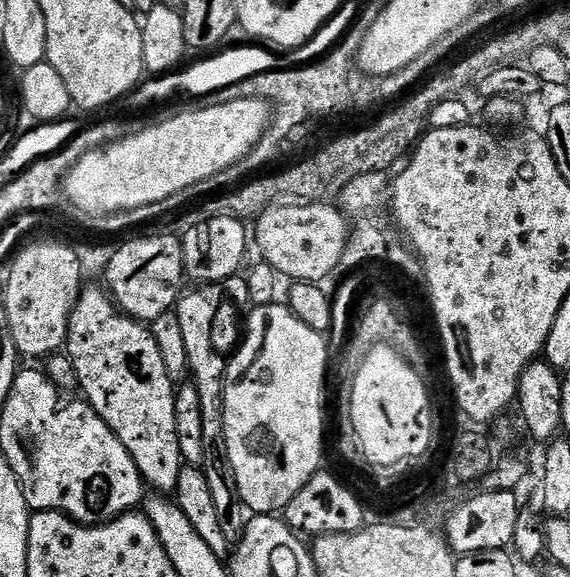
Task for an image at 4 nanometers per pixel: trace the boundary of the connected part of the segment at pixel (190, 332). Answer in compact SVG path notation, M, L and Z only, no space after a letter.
M237 274L229 277L222 283L199 283L194 288L187 287L178 298L176 311L180 318L180 326L184 329L184 350L188 361L188 372L192 377L194 388L200 394L200 414L204 421L204 458L201 462L201 469L206 473L208 486L212 490L212 502L216 505L216 519L220 522L220 530L224 530L224 538L231 542L242 539L244 530L248 530L248 522L252 522L255 512L240 498L240 486L236 486L236 470L232 470L232 462L228 458L228 442L224 434L224 390L226 389L226 366L227 357L218 353L218 348L214 345L214 327L218 324L218 315L222 312L226 300L235 300L244 306L250 304L249 282L247 277Z

